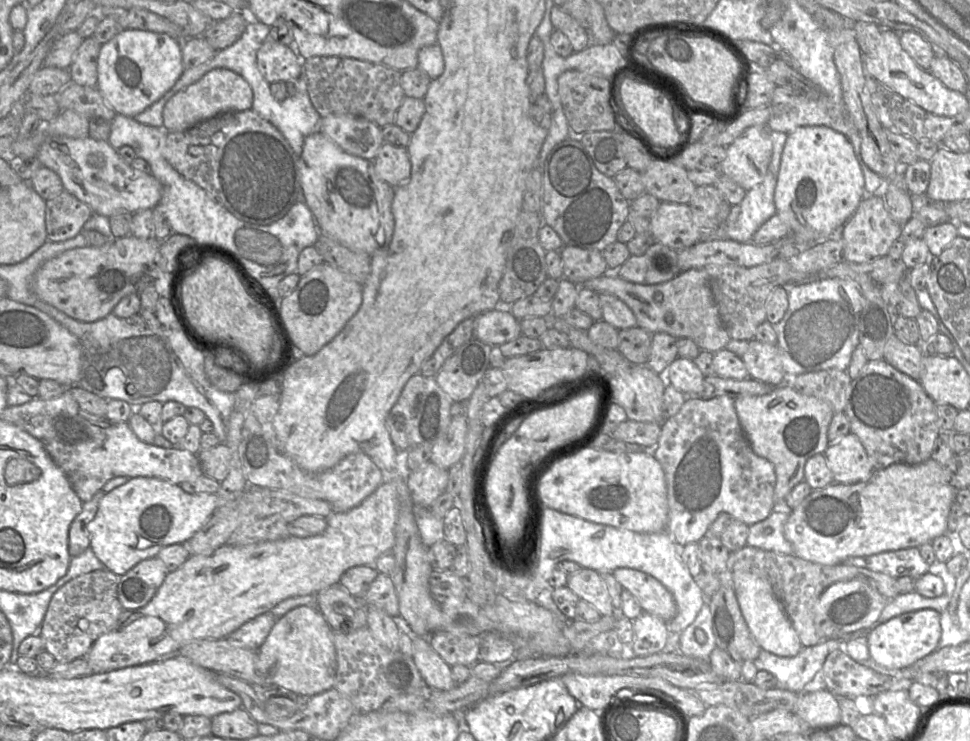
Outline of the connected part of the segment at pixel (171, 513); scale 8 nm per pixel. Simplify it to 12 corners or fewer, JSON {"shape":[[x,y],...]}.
{"shape":[[155,477],[104,494],[88,524],[122,575],[190,539],[217,509]]}

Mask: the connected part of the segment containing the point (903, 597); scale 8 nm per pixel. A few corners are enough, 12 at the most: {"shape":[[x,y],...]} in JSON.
{"shape":[[915,591],[888,601],[878,625],[908,612],[933,609],[942,613],[951,596],[927,598]]}

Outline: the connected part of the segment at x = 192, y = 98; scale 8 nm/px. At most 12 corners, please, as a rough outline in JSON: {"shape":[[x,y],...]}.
{"shape":[[215,68],[166,102],[163,129],[249,110],[252,88]]}

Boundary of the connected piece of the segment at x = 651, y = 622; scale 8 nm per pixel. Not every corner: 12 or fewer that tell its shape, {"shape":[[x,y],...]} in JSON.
{"shape":[[647,612],[633,620],[631,652],[667,649],[667,622]]}

